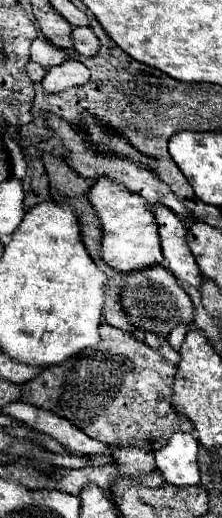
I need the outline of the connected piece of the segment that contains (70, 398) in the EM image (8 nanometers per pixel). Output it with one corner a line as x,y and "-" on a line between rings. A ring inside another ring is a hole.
108,323
100,325
100,337
102,339
96,347
84,349
76,357
70,357
70,361
54,365
52,369
44,369
38,377
24,383
20,401
52,409
72,421
76,427
80,427
88,437
114,447
140,447
154,453
162,449
174,433
192,431
192,421
188,417
180,417
180,413
176,413
170,403
176,365
160,361
160,357
156,357
156,351
150,349
146,343
134,339
132,333
126,333

